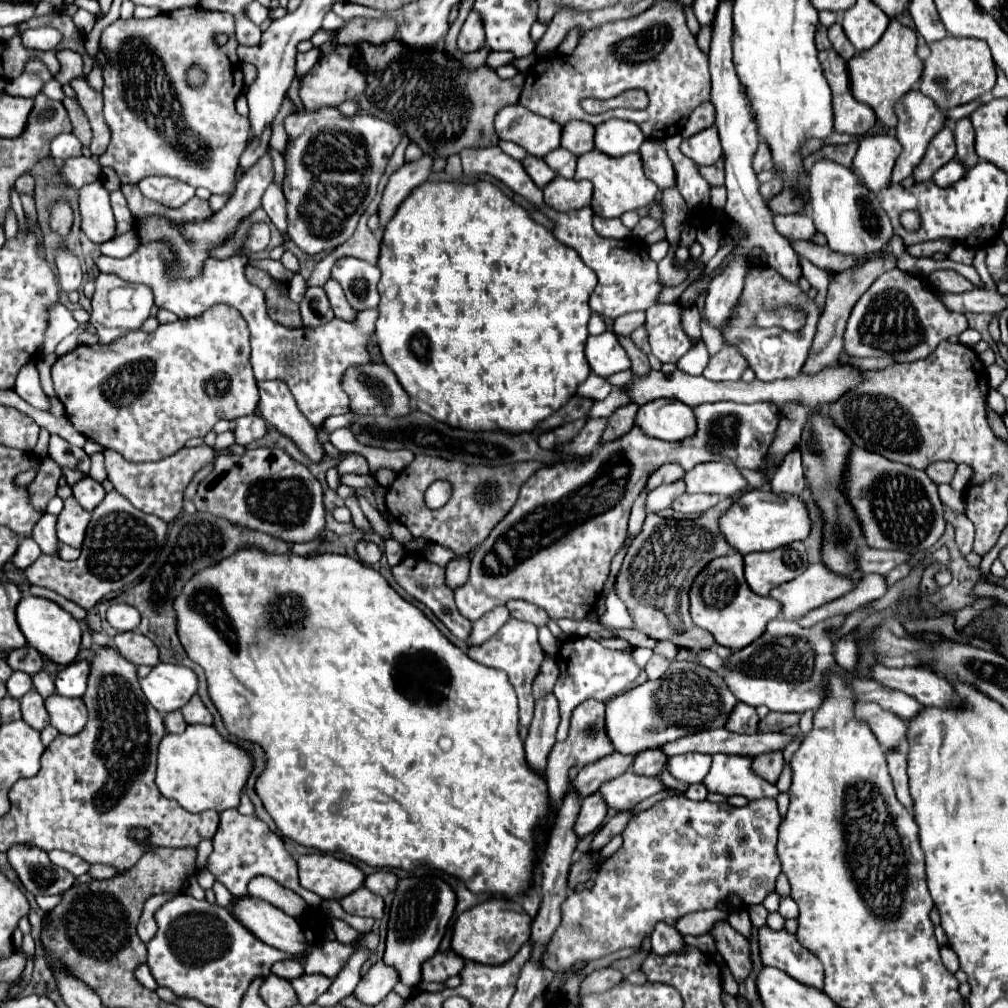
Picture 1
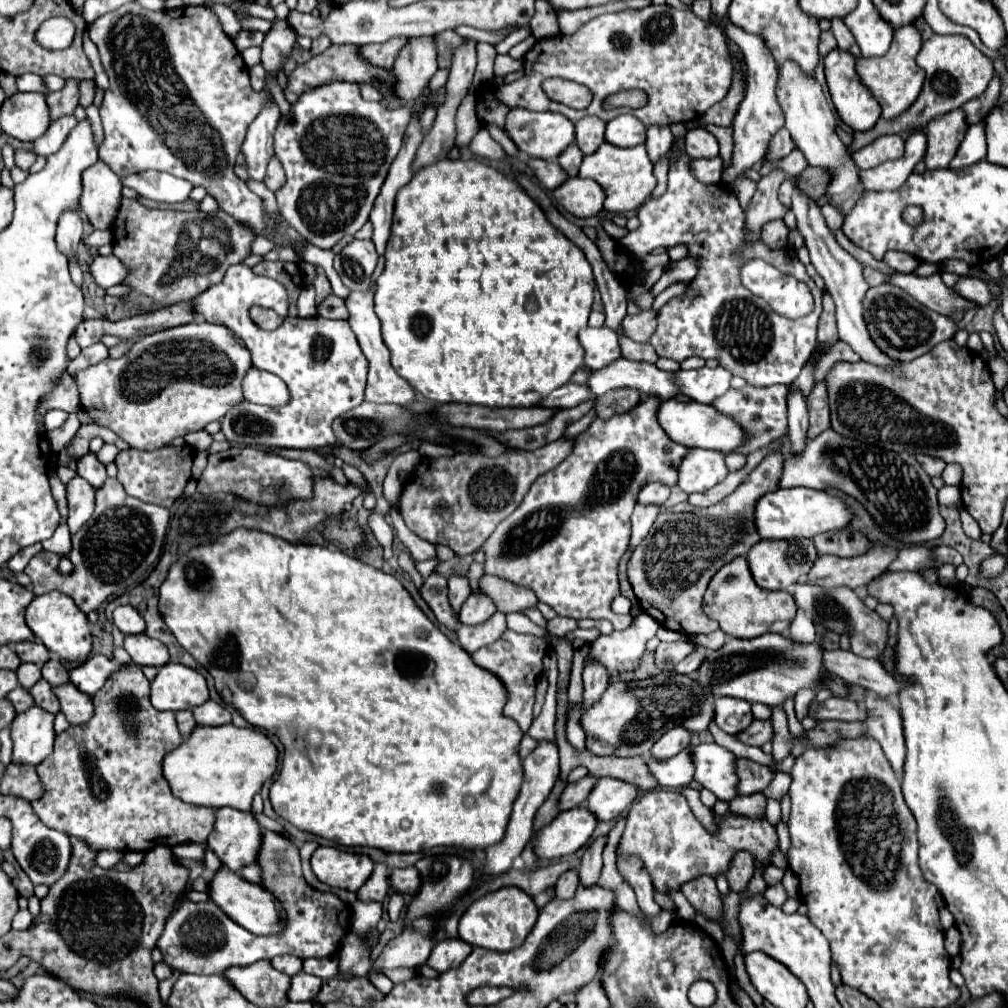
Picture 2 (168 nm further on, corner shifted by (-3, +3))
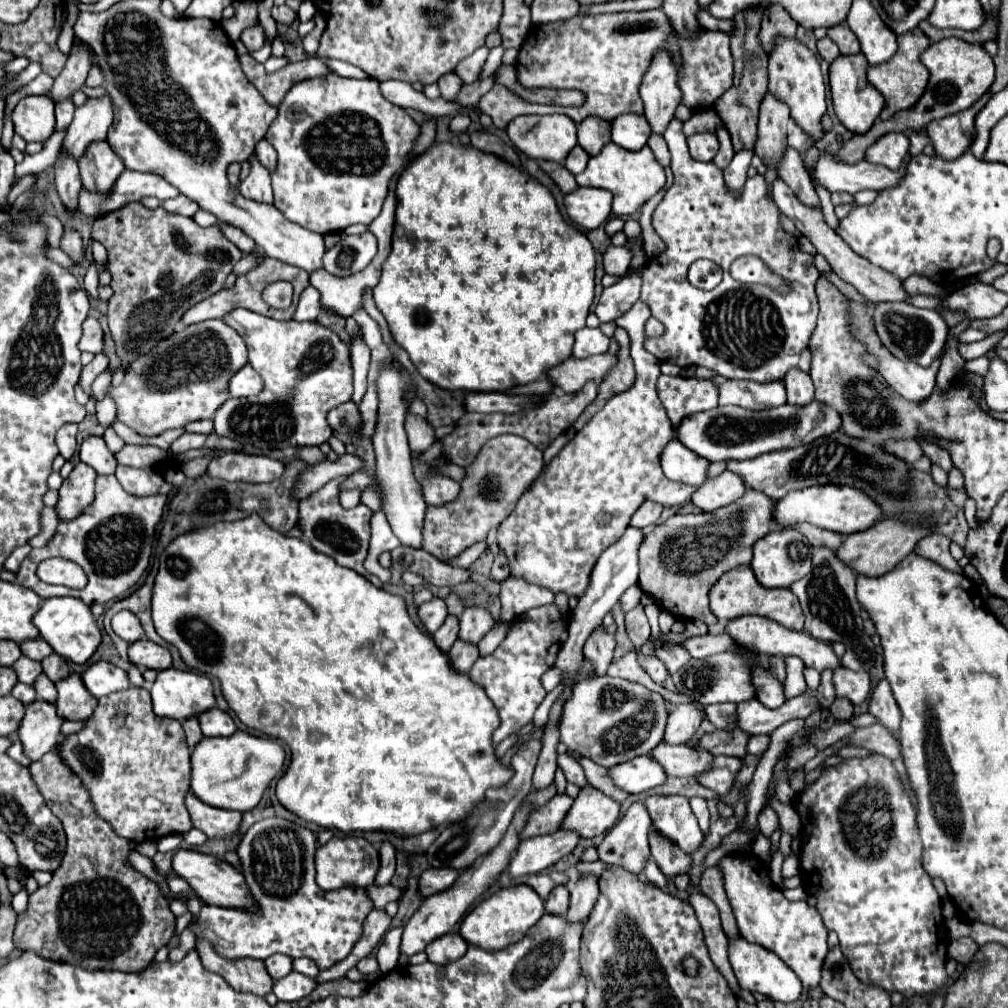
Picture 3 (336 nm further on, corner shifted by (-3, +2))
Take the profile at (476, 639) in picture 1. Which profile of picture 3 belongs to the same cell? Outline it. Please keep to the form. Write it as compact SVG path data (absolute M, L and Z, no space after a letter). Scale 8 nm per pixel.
M455 641L455 645L449 651L449 665L451 665L453 671L467 675L469 669L473 667L473 663L477 661L477 657L479 657L477 645Z

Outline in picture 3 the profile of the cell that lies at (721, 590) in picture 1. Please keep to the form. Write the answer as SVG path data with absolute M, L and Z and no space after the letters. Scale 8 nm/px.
M741 565L741 567L735 567L733 571L727 571L711 589L709 599L711 599L711 611L721 621L729 621L739 615L761 615L793 631L803 629L803 611L801 611L801 605L797 603L797 597L789 589L761 587L749 565Z

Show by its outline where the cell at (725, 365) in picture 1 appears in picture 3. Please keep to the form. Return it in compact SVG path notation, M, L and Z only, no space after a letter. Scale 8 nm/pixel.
M661 375L657 381L659 399L669 415L673 429L681 419L717 407L717 387L709 379L685 379Z

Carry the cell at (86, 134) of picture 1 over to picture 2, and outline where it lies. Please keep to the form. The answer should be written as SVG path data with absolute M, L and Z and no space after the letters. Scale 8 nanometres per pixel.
M93 80L79 82L79 106L87 108L87 106L93 104L93 88L95 88Z

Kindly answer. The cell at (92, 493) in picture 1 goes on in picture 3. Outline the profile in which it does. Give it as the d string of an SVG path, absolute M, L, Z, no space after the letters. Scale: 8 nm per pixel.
M91 435L81 443L81 461L91 465L99 475L111 475L117 469L115 453L111 453L105 447L105 441L101 435Z

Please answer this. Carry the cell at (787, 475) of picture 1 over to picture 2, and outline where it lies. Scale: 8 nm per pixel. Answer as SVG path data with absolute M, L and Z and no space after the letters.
M793 390L787 396L787 408L789 408L789 440L791 440L791 454L797 454L801 446L807 442L807 404L799 390Z

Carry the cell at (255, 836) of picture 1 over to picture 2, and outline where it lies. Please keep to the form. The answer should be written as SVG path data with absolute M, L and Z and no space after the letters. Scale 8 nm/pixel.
M235 808L215 810L217 822L207 840L223 866L239 872L243 866L257 862L261 850L261 826L251 812Z

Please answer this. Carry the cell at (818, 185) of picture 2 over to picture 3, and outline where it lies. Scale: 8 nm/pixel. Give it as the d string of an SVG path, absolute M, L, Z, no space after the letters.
M955 37L931 43L931 47L923 51L921 61L929 69L931 79L929 79L927 91L919 99L919 103L907 111L897 113L893 119L887 119L887 121L877 119L877 123L865 135L853 135L849 141L843 143L843 147L837 153L837 157L841 161L845 161L845 163L861 161L867 147L873 145L881 135L885 135L889 131L899 131L899 133L919 131L933 119L941 119L941 117L953 115L957 111L969 109L983 93L989 91L989 87L993 85L993 79L995 79L995 65L993 65L993 59L989 57L989 53L977 43L967 43L967 41L961 41Z

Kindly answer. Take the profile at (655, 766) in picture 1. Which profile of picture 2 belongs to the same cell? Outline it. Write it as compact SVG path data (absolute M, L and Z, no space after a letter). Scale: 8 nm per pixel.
M675 726L673 730L667 730L655 744L653 744L653 750L649 752L651 758L657 758L657 760L665 760L665 758L671 758L675 756L679 750L683 750L687 744L689 744L689 732Z

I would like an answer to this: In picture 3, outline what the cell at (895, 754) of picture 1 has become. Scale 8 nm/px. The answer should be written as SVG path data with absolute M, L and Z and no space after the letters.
M881 679L879 685L873 689L869 713L875 715L879 719L879 723L885 725L891 733L899 731L901 711L899 711L899 705L893 697L893 691L891 691L891 685L887 683L887 679Z

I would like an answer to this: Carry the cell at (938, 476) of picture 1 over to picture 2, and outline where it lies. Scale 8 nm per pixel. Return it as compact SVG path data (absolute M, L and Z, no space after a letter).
M917 454L917 460L919 460L919 464L923 466L923 470L925 470L929 476L941 476L941 472L945 470L945 462L941 462L941 458Z

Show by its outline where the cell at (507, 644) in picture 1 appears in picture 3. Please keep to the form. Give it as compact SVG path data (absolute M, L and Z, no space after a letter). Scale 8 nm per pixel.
M555 603L535 607L513 619L505 639L491 655L475 661L473 669L469 671L469 679L485 689L487 697L497 707L501 721L501 725L495 729L491 737L493 745L499 745L505 737L531 723L535 709L547 695L541 685L541 675L555 665L557 651L561 649L565 637L567 625L561 619L559 607Z

